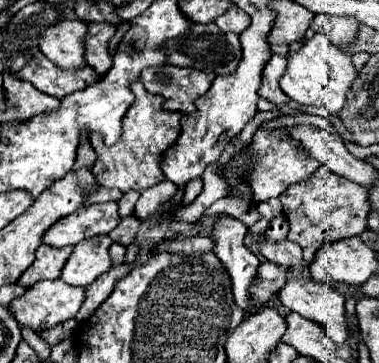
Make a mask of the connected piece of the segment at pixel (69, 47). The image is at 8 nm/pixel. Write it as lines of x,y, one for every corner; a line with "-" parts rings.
61,21
39,35
39,49
61,69
81,69
85,61
85,21

